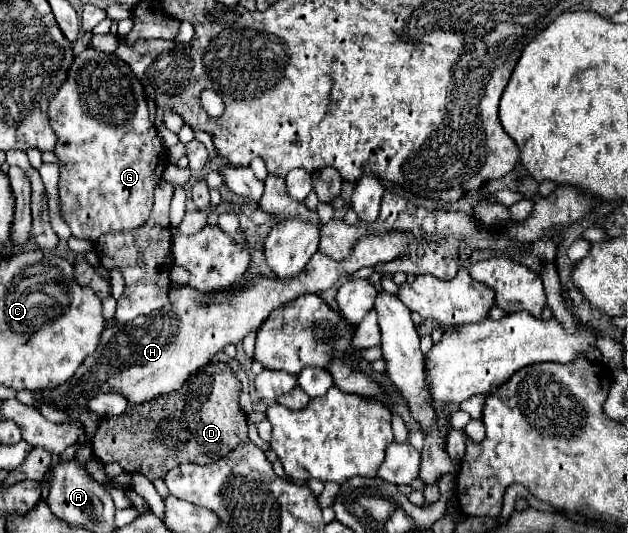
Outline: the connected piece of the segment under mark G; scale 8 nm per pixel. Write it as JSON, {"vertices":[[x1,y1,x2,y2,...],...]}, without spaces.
{"vertices":[[94,49,82,51,72,61,66,83,50,101,48,115,58,137,56,155,60,159,60,209,72,229,72,235,94,243,94,239,102,233,136,231,142,227,142,223,150,219,154,187,168,165,168,151,150,123,144,89,132,69,116,55,106,55]]}

